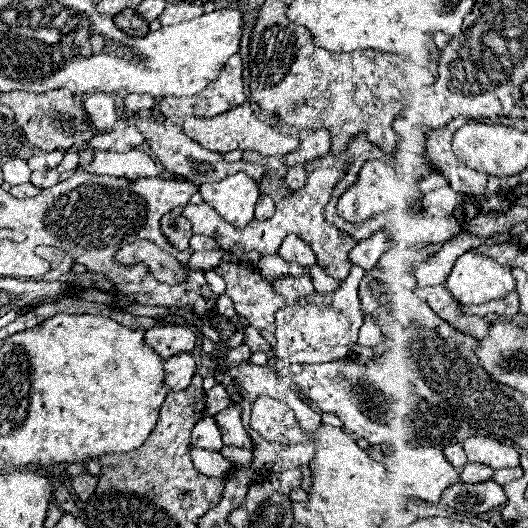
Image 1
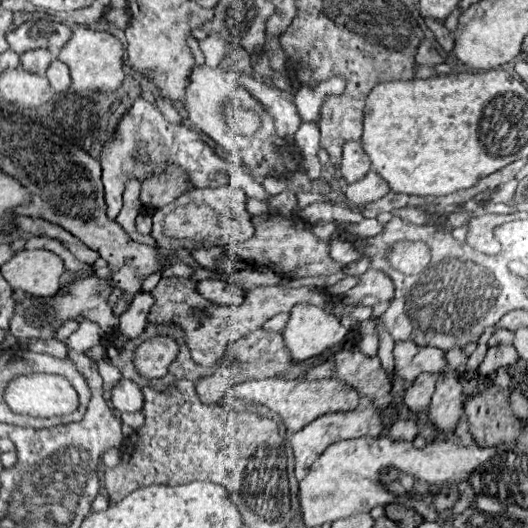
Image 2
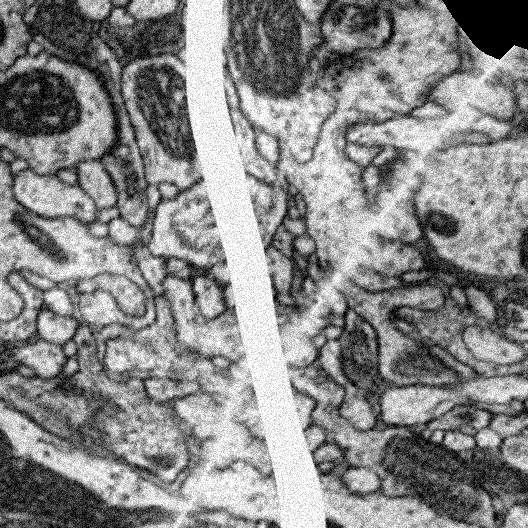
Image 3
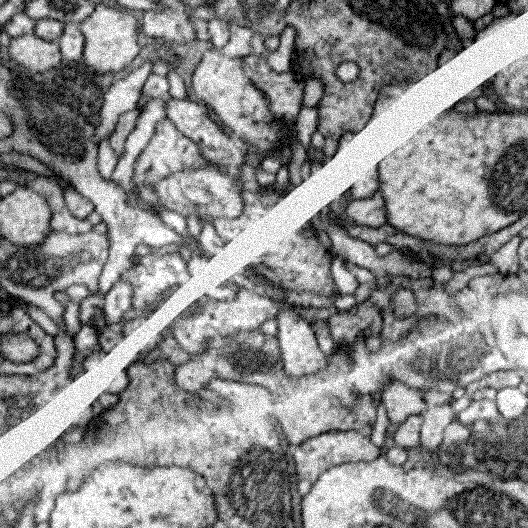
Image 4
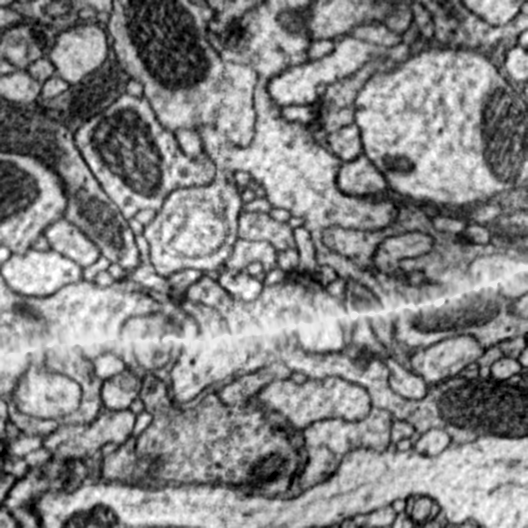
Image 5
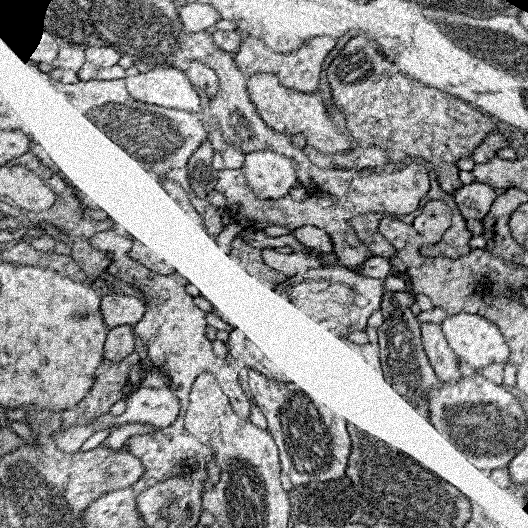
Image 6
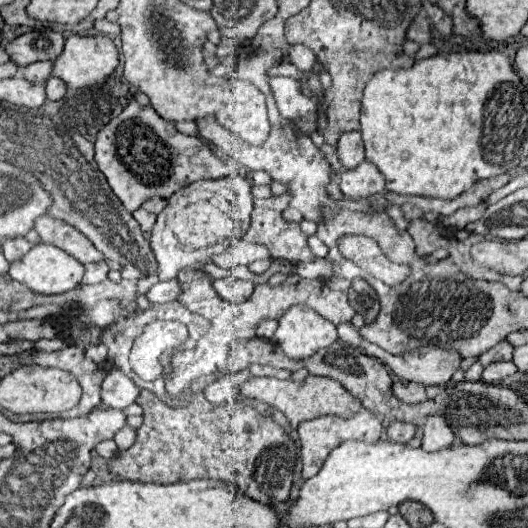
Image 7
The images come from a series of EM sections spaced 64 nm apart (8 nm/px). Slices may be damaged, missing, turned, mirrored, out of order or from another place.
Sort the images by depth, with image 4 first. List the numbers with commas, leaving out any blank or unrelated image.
4, 2, 1, 7, 6, 5, 3

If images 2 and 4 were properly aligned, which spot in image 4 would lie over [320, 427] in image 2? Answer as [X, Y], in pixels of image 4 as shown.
[320, 445]

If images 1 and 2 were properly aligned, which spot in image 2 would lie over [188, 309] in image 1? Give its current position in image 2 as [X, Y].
[361, 221]

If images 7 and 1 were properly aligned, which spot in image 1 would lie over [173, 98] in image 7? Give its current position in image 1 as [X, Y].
[335, 442]

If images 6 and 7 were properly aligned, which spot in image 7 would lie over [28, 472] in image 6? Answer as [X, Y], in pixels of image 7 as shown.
[380, 10]

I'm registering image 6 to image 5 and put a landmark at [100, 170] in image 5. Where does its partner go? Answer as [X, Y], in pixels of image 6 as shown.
[338, 434]

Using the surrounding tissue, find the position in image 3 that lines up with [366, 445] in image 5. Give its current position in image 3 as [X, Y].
[255, 458]

